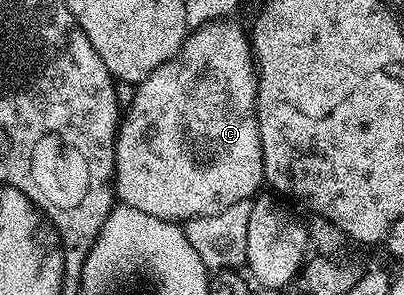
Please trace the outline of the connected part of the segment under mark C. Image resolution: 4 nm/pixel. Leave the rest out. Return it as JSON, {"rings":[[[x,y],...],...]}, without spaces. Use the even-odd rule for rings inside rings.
{"rings":[[[235,20],[210,22],[190,31],[182,48],[168,62],[161,64],[161,68],[157,68],[146,80],[134,87],[135,95],[132,96],[128,106],[126,103],[125,113],[119,123],[119,134],[115,138],[115,197],[122,205],[132,206],[140,212],[149,212],[149,216],[179,222],[197,216],[213,216],[217,212],[225,212],[225,208],[230,208],[232,204],[237,204],[246,198],[254,199],[260,193],[259,186],[264,185],[263,161],[261,160],[261,136],[257,128],[255,111],[259,75],[248,31],[242,30],[233,21]]]}

